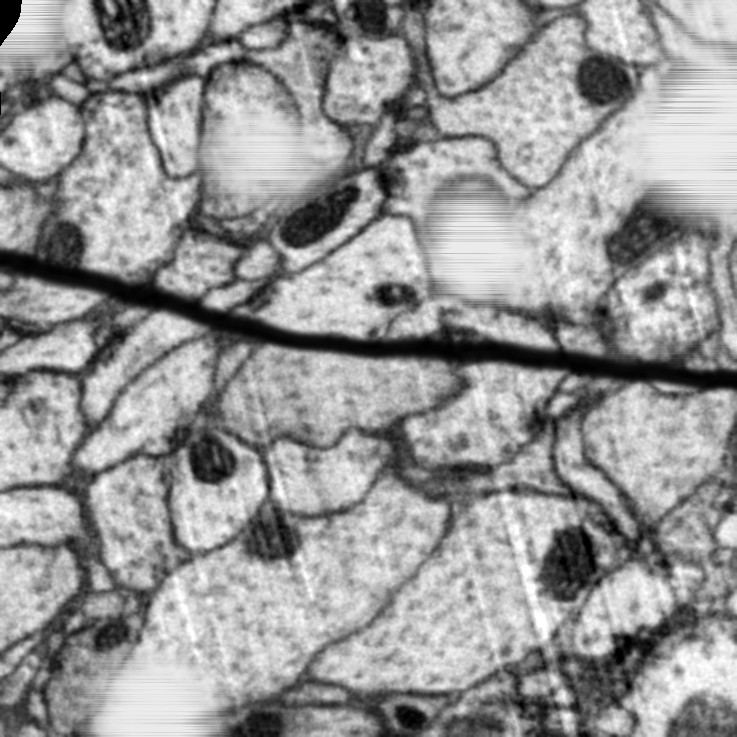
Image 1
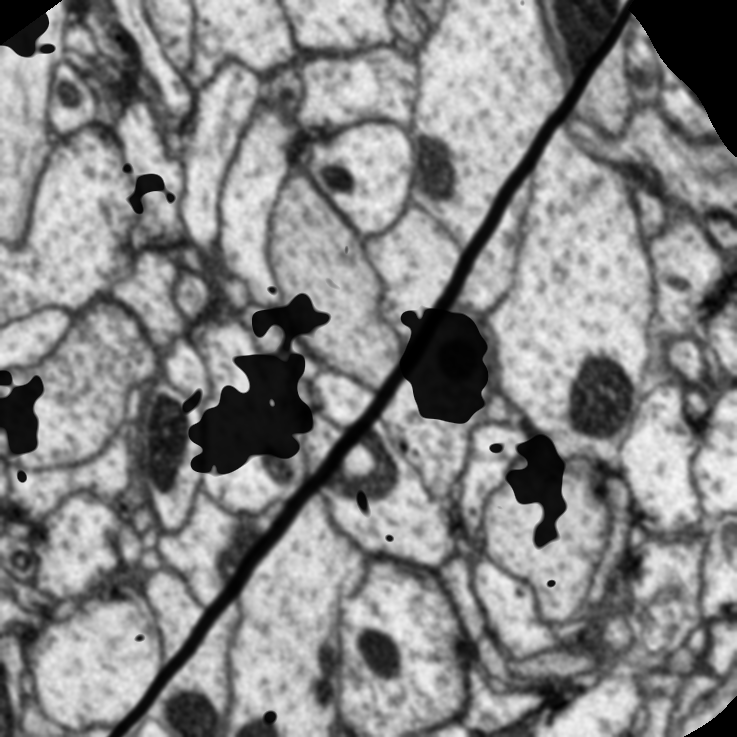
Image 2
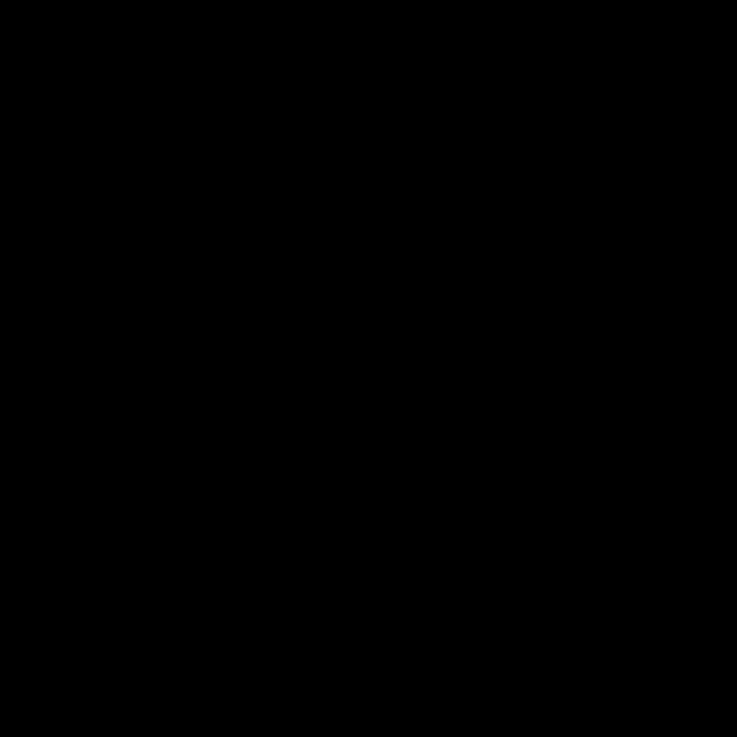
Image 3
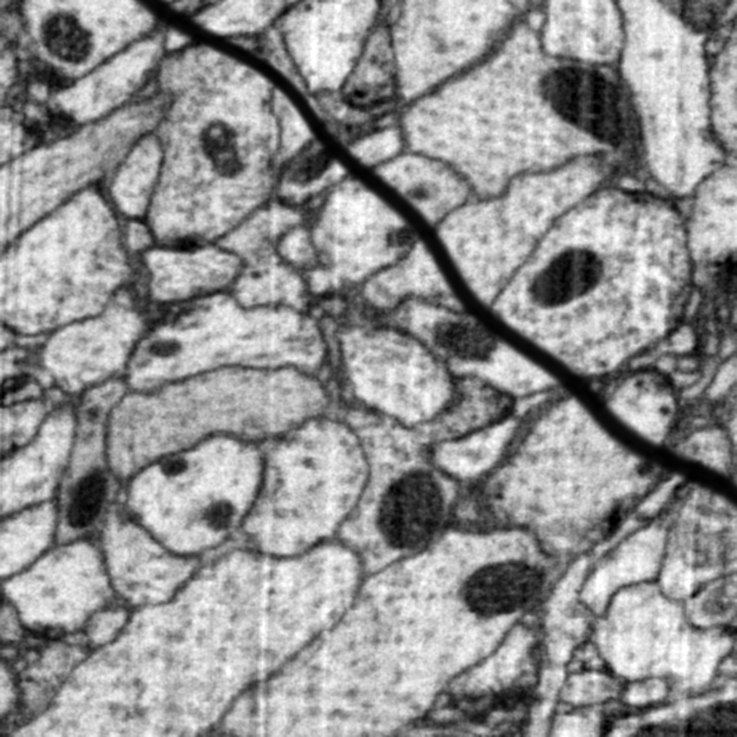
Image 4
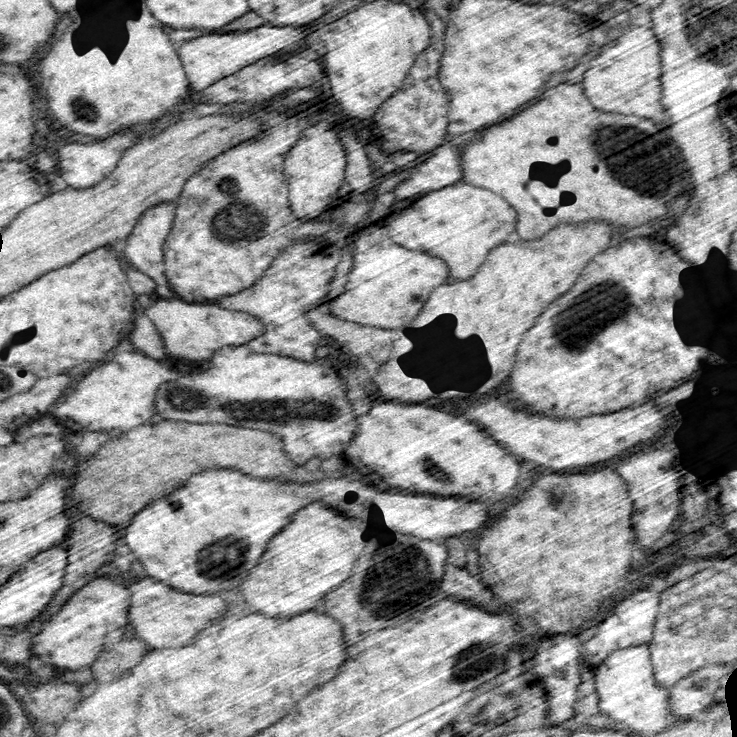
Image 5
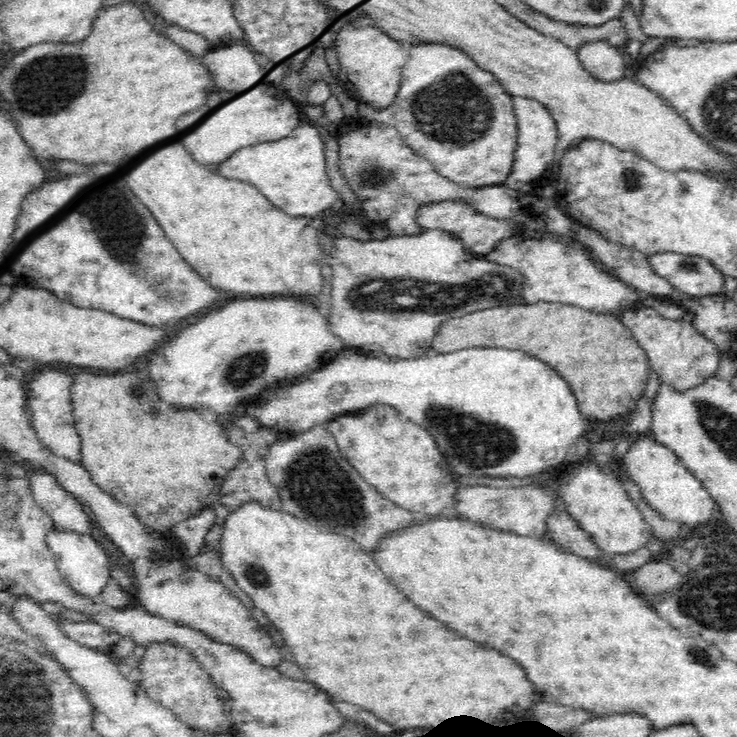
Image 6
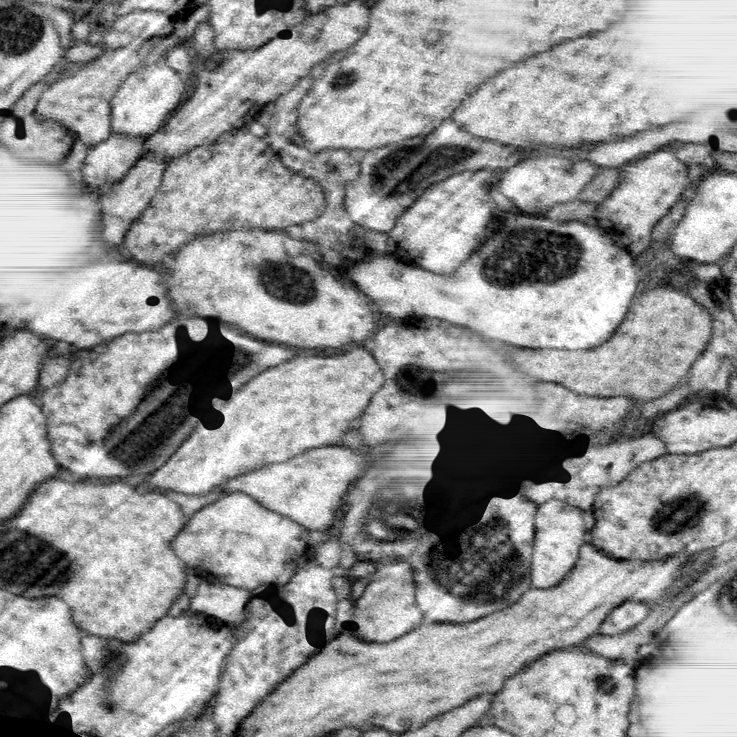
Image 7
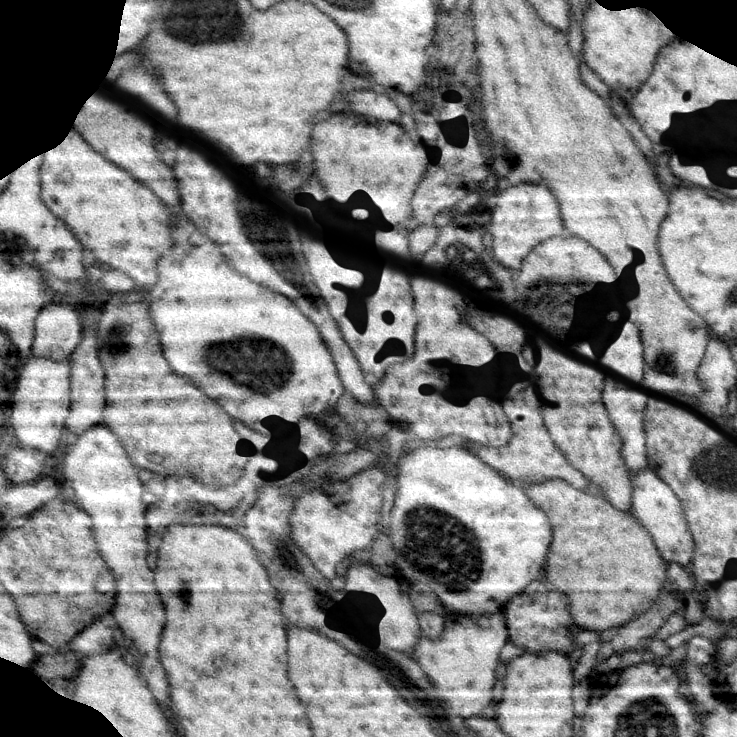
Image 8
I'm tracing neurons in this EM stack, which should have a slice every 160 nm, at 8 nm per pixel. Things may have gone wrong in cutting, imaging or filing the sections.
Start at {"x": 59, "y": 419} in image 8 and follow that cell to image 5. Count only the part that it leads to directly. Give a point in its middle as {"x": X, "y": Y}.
{"x": 624, "y": 688}

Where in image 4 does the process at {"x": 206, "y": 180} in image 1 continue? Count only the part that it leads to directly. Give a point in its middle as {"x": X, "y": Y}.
{"x": 217, "y": 134}

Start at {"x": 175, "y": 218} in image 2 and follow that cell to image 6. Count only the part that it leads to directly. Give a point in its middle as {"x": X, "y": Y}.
{"x": 559, "y": 270}

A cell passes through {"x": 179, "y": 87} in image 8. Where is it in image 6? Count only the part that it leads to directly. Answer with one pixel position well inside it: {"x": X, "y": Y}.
{"x": 121, "y": 93}

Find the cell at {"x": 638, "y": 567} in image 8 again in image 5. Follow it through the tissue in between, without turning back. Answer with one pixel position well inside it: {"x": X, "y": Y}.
{"x": 143, "y": 464}

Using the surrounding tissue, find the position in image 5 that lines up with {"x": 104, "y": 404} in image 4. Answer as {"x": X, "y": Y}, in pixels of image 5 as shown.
{"x": 109, "y": 448}

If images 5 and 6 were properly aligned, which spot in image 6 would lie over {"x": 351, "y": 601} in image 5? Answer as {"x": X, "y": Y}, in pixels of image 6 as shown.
{"x": 354, "y": 493}

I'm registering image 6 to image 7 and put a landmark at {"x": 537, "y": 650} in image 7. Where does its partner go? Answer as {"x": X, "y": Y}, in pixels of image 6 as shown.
{"x": 520, "y": 39}

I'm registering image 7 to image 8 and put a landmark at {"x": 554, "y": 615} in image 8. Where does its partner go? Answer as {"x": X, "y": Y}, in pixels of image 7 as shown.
{"x": 665, "y": 285}

